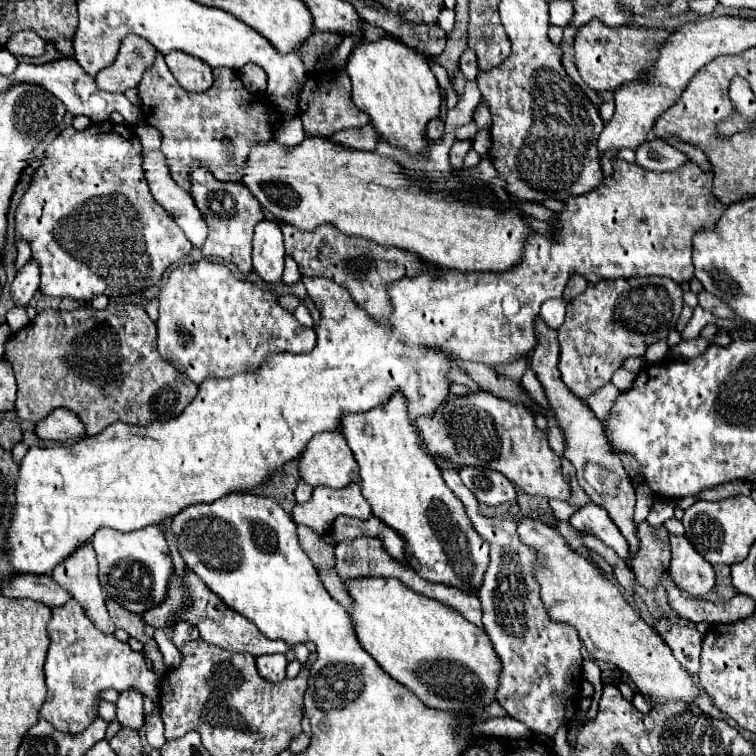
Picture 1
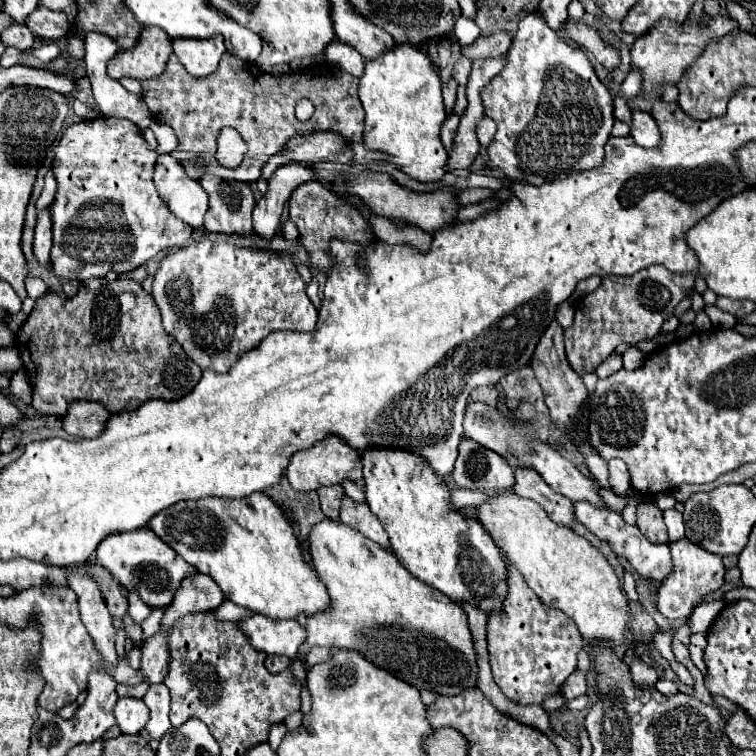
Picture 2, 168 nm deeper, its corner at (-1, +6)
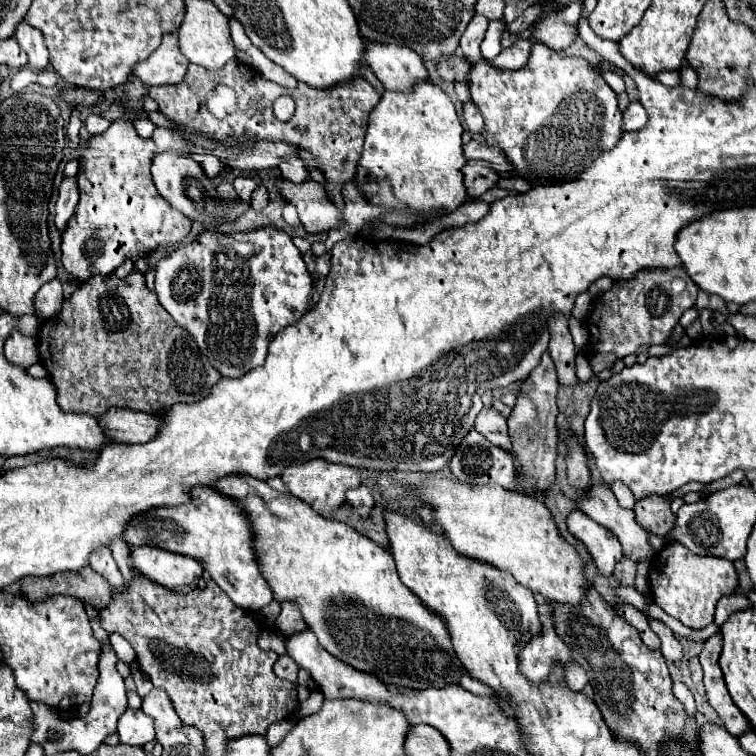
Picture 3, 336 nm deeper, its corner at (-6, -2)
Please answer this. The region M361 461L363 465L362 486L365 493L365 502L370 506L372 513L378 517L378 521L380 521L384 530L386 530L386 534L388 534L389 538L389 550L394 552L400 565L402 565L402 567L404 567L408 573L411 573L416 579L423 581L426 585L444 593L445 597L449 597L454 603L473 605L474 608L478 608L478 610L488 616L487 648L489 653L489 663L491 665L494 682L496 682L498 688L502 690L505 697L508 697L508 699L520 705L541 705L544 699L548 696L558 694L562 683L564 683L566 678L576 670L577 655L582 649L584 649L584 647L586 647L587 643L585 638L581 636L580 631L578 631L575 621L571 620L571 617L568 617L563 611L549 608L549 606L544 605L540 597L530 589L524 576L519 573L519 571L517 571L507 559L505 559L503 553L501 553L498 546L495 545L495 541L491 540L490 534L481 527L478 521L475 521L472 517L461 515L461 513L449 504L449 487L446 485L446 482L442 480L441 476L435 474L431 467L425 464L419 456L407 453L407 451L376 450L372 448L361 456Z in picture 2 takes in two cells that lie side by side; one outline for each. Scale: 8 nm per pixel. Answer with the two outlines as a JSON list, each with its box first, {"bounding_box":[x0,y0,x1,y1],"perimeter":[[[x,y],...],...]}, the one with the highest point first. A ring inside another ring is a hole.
[{"bounding_box":[361,448,509,617],"perimeter":[[[372,448],[361,456],[361,461],[365,502],[386,530],[389,550],[394,552],[400,565],[413,577],[444,593],[456,604],[473,605],[488,617],[490,613],[502,610],[509,596],[506,559],[478,521],[461,515],[449,504],[449,487],[442,477],[435,474],[419,456],[407,451]]]},{"bounding_box":[487,560,587,705],"perimeter":[[[505,560],[509,569],[509,596],[499,612],[487,618],[487,648],[494,682],[505,697],[520,705],[541,705],[548,696],[558,694],[560,686],[576,670],[577,655],[586,647],[587,641],[580,634],[571,617],[559,609],[544,605],[540,597],[530,589],[524,576]]]}]

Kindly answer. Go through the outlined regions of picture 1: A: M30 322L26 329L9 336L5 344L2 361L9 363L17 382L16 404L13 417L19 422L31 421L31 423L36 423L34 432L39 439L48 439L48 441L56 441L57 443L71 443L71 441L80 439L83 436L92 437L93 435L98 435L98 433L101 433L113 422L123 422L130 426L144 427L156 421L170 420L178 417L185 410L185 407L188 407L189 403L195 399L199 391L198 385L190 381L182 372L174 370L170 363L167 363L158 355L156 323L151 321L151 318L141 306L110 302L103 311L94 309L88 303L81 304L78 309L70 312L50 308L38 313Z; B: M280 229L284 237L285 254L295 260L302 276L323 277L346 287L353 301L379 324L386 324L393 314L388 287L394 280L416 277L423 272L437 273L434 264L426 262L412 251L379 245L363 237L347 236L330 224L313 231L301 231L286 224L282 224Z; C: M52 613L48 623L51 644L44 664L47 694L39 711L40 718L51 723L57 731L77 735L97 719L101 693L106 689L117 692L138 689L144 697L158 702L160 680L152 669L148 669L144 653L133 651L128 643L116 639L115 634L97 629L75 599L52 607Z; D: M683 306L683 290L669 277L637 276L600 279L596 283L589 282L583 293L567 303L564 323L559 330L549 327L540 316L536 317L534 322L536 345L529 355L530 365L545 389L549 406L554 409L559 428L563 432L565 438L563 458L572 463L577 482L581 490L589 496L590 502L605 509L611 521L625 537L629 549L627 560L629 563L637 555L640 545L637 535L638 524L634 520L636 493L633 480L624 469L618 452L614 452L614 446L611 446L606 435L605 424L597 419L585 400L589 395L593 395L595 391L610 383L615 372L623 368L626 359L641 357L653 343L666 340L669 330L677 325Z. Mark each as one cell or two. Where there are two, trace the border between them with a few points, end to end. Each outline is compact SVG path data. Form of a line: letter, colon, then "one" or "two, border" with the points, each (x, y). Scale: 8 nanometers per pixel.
A: two, border (35, 422), (54, 408), (65, 407), (78, 418), (86, 435)
B: one
C: one
D: two, border (557, 330), (559, 346), (557, 370), (561, 381), (577, 397), (584, 401)

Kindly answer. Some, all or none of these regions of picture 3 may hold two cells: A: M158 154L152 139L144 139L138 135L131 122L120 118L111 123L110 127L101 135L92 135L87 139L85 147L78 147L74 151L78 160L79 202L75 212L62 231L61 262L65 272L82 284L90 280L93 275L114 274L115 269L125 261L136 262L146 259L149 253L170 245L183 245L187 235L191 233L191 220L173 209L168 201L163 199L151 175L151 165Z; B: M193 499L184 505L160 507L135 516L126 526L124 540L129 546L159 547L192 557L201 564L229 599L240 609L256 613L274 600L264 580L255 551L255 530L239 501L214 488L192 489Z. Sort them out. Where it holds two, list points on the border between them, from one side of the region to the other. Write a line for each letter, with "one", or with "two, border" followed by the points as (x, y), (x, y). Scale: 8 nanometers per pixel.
A: one
B: one

